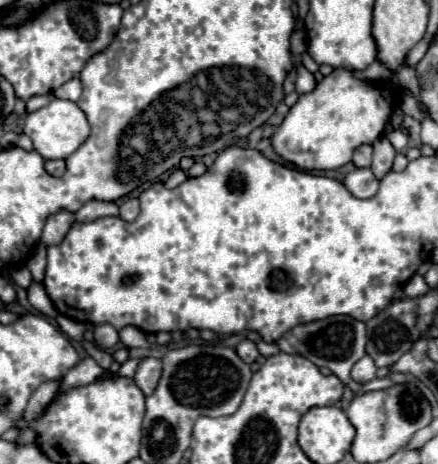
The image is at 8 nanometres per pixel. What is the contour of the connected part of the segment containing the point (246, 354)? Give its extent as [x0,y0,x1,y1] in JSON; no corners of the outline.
[235,340,259,364]

